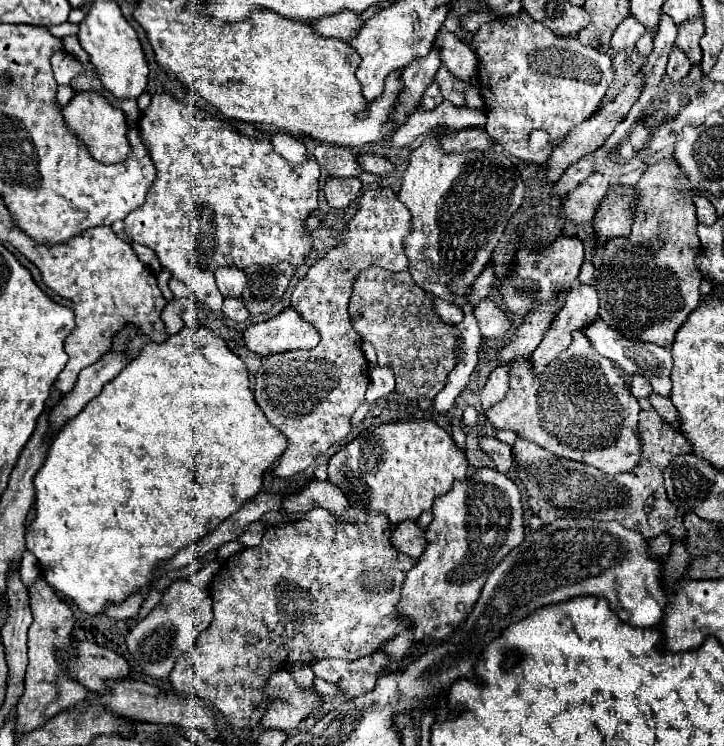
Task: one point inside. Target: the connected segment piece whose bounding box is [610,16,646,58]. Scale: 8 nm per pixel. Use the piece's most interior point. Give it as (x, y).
(626, 34)

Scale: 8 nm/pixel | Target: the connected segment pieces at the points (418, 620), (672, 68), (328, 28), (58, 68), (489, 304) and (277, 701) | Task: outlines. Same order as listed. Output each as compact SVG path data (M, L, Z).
M482 466L474 470L474 476L458 480L448 494L438 496L438 500L434 500L432 514L434 518L426 530L426 552L420 556L420 562L406 574L402 586L402 600L398 604L398 614L408 616L412 620L416 628L416 640L422 640L426 636L444 638L454 632L478 602L478 596L482 594L482 584L486 584L486 576L490 576L490 572L504 560L504 556L512 548L518 548L524 540L524 508L520 500L520 490L508 476L496 472L496 468Z
M674 46L672 52L670 52L670 60L668 60L668 70L666 70L666 74L668 74L674 82L678 82L680 78L684 78L684 76L690 72L690 68L692 68L690 58L684 56L678 46Z
M342 10L338 14L322 16L320 20L312 20L306 24L310 24L310 28L318 32L318 36L334 36L340 38L342 42L350 42L358 36L360 28L364 26L364 20L358 12Z
M64 50L52 56L52 68L54 68L54 78L58 84L70 84L72 78L82 70L78 60Z
M488 296L482 298L474 306L474 316L478 320L482 336L492 338L492 340L506 338L512 332L512 328L514 328L512 318L502 308L498 308Z
M284 668L270 676L264 692L270 696L266 702L266 712L258 722L264 730L292 730L302 718L310 716L312 710L320 708L320 696L314 690L302 692Z

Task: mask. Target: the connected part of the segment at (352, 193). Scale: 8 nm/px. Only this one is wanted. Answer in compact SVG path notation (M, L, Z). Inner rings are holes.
M328 178L324 192L330 208L346 208L358 194L360 194L362 182L358 178Z

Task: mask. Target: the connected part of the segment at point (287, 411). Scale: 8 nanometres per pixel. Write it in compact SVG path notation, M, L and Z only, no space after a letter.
M370 188L360 196L360 208L356 216L350 220L346 228L346 240L332 248L324 258L320 258L314 266L310 266L308 274L296 284L292 292L292 308L296 308L308 322L312 322L320 332L320 344L312 350L292 350L284 354L274 354L264 358L260 370L256 372L256 402L270 420L274 428L284 432L288 440L288 448L278 458L272 474L276 478L292 478L298 472L304 472L312 466L312 458L324 454L332 444L340 442L350 432L352 414L358 410L360 404L366 402L366 388L368 388L368 370L370 364L360 350L362 338L354 332L348 316L348 300L352 292L354 276L370 266L382 266L390 272L408 270L408 258L404 256L402 240L406 234L412 232L412 214L410 210L398 200L398 194L390 188Z

